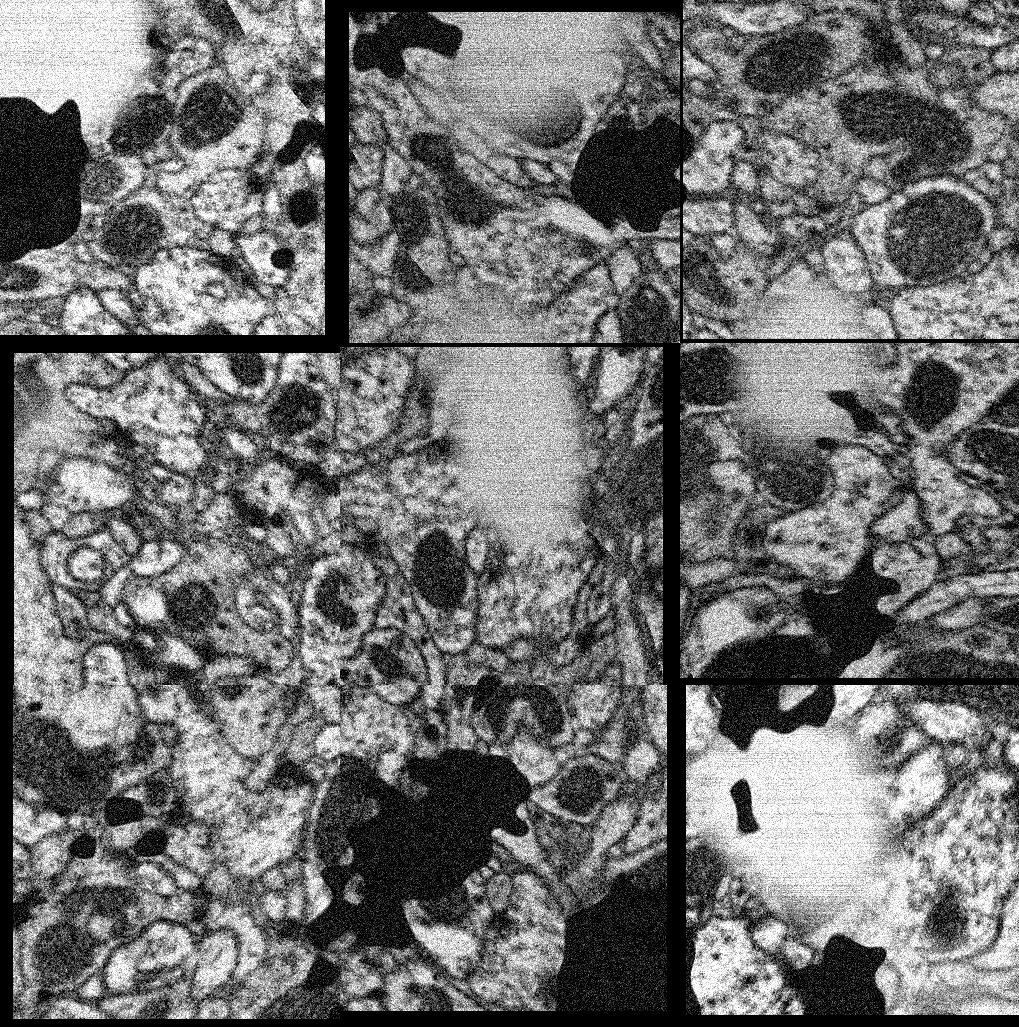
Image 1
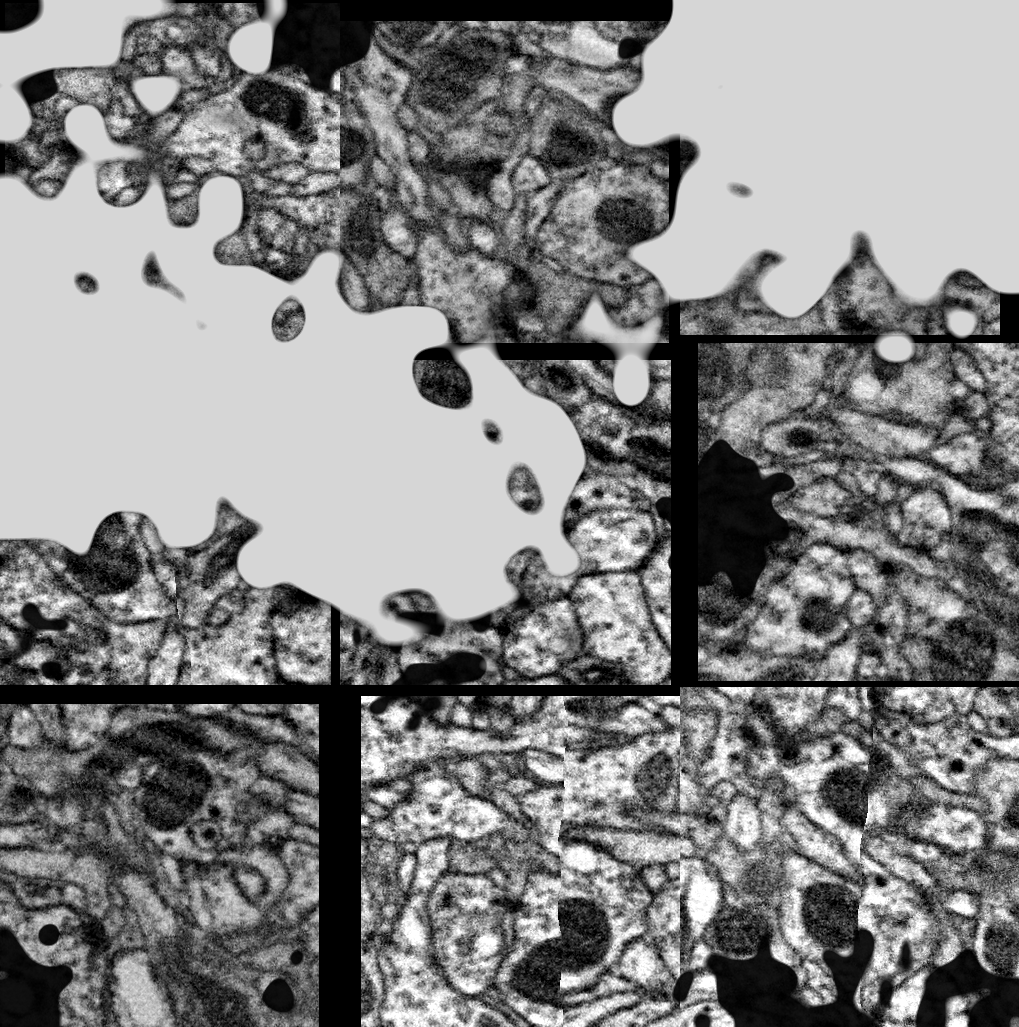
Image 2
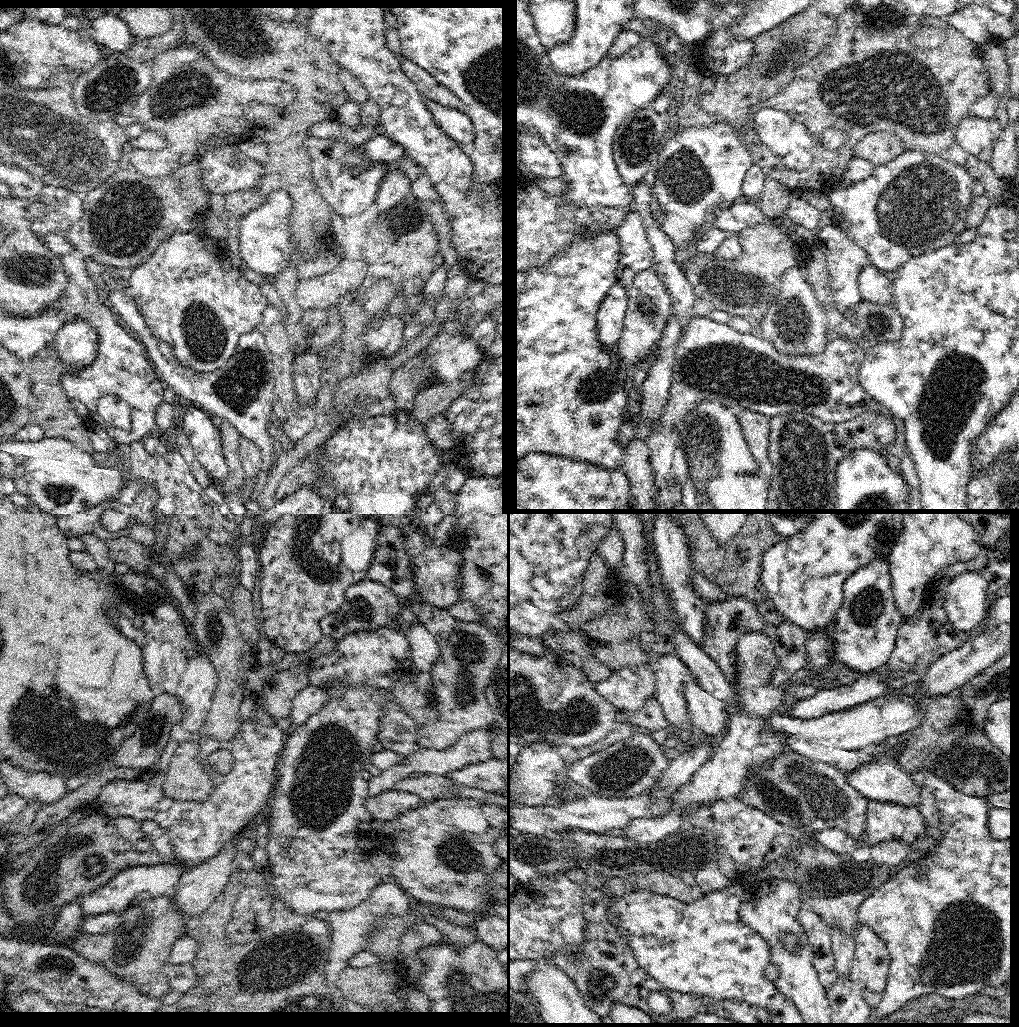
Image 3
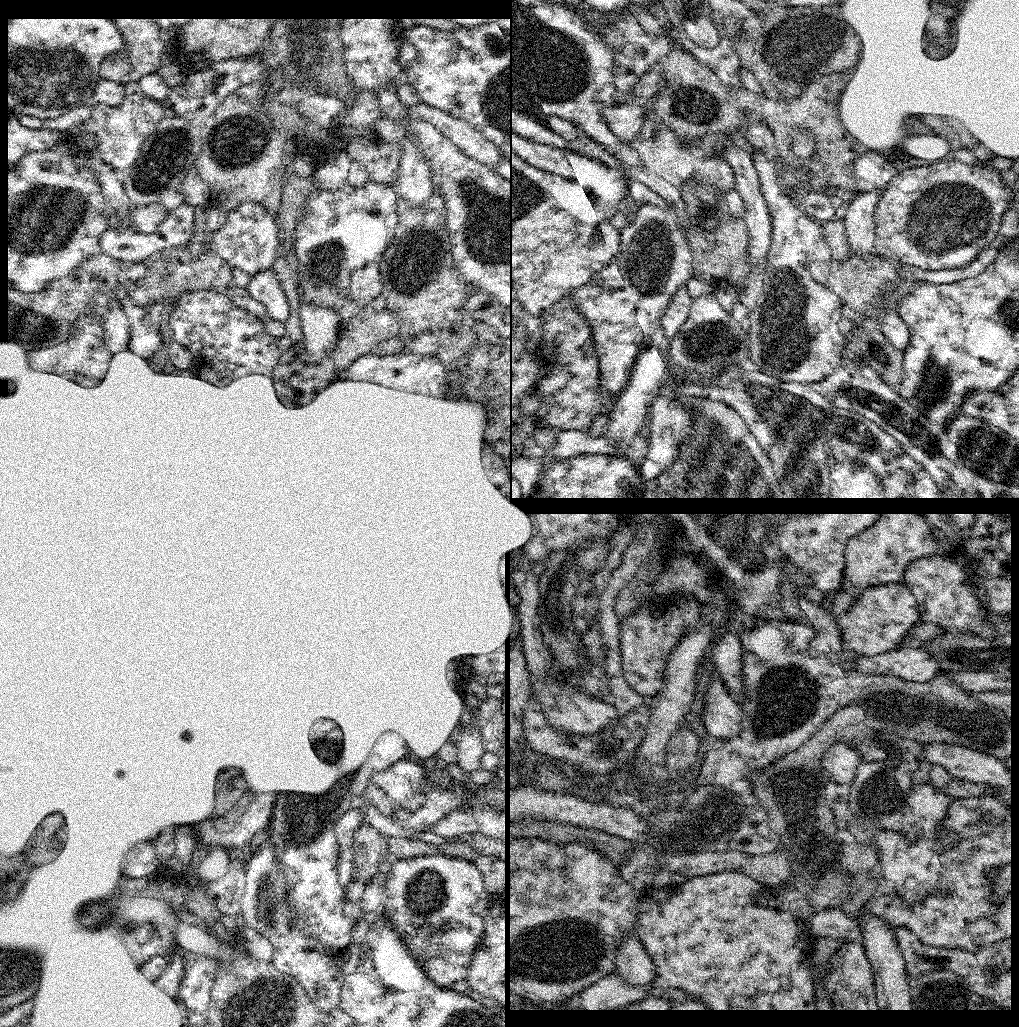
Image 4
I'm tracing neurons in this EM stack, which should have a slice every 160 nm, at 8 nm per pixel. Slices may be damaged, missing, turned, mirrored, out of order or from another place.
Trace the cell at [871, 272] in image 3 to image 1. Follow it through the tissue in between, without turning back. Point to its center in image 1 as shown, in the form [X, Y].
[873, 317]

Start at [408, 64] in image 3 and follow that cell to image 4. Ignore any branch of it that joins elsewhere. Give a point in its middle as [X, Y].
[474, 144]

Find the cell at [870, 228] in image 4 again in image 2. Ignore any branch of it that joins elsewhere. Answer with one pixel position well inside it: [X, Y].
[540, 205]

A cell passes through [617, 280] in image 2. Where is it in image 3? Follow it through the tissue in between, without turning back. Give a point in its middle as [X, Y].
[918, 201]

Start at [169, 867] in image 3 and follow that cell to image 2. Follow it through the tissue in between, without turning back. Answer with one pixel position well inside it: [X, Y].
[803, 614]

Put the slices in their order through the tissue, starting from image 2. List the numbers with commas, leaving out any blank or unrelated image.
2, 4, 1, 3

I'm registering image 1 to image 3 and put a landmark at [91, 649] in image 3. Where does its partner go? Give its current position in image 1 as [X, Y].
[90, 688]

